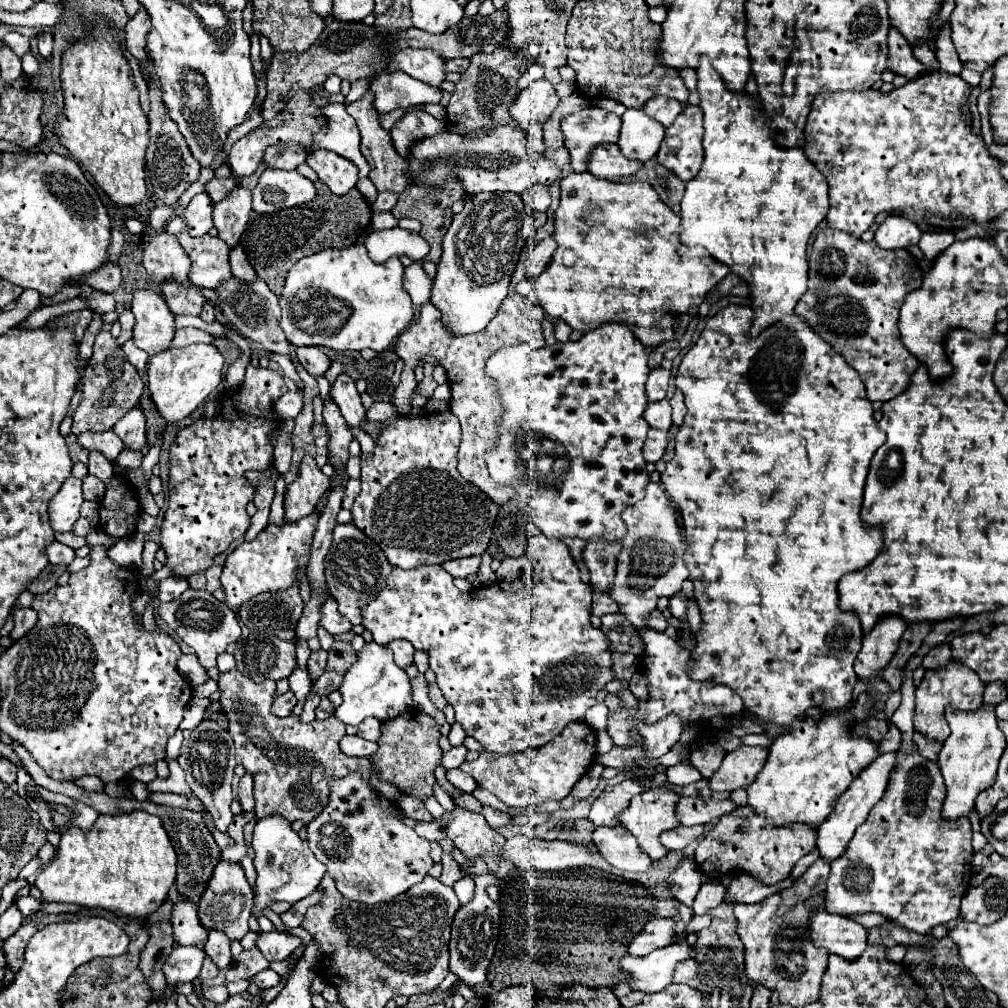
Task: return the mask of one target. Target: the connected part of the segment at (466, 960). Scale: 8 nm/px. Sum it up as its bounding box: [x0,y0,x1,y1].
[449,876,501,986]

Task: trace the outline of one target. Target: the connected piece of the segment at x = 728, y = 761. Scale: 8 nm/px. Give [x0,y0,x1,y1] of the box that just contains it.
[709,746,767,792]

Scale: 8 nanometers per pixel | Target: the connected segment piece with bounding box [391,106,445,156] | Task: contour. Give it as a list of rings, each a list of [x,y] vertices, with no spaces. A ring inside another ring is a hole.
[[[413,106],[413,108],[407,108],[405,116],[391,130],[391,136],[393,136],[397,152],[403,156],[403,152],[407,152],[409,140],[413,138],[419,140],[419,136],[433,136],[435,132],[443,130],[443,126],[445,124],[441,120],[427,114],[421,106]]]

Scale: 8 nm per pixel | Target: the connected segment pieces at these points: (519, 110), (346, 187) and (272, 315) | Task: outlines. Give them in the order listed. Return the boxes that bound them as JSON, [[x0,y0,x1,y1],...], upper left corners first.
[[509,80,559,130],[307,148,357,194],[217,278,293,357]]

